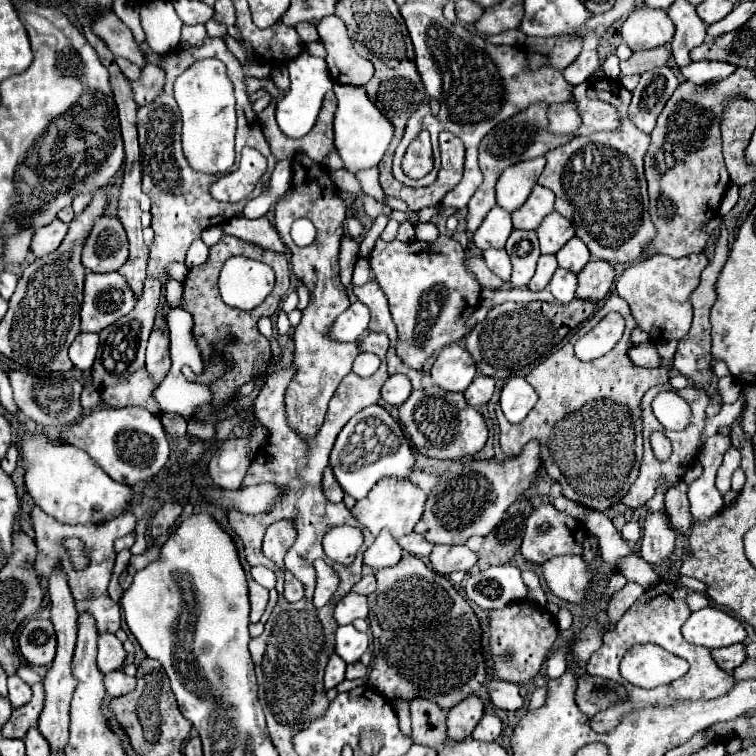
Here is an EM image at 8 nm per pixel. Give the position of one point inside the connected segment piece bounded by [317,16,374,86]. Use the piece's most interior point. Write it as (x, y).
(351, 69)

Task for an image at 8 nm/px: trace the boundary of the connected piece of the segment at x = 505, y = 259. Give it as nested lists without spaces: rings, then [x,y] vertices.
[[[497,248],[485,250],[483,258],[485,258],[485,264],[489,266],[491,272],[495,272],[505,282],[509,282],[509,278],[511,278],[511,262],[509,262],[509,256],[507,256],[507,252],[503,248],[499,248],[499,250]]]

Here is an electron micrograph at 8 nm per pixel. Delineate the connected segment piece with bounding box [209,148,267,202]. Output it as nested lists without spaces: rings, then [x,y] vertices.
[[[243,148],[239,168],[217,178],[209,192],[219,202],[241,202],[245,200],[267,168],[267,160],[253,148]]]

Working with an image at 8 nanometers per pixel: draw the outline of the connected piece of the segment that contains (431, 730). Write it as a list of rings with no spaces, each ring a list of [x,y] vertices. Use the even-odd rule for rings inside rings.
[[[423,698],[411,700],[411,738],[421,746],[443,746],[447,740],[445,710]]]

